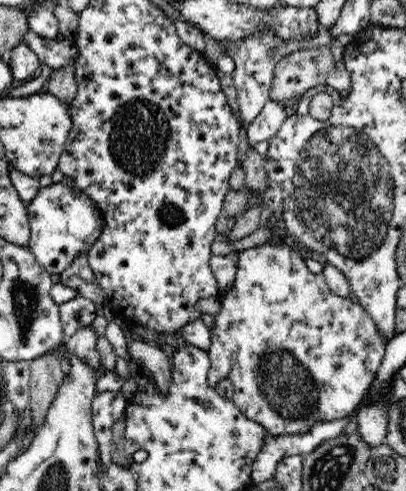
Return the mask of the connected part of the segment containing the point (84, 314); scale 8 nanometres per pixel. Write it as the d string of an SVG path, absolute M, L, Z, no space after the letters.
M83 296L58 305L63 324L63 335L71 337L80 327L91 325L99 314L99 305Z

